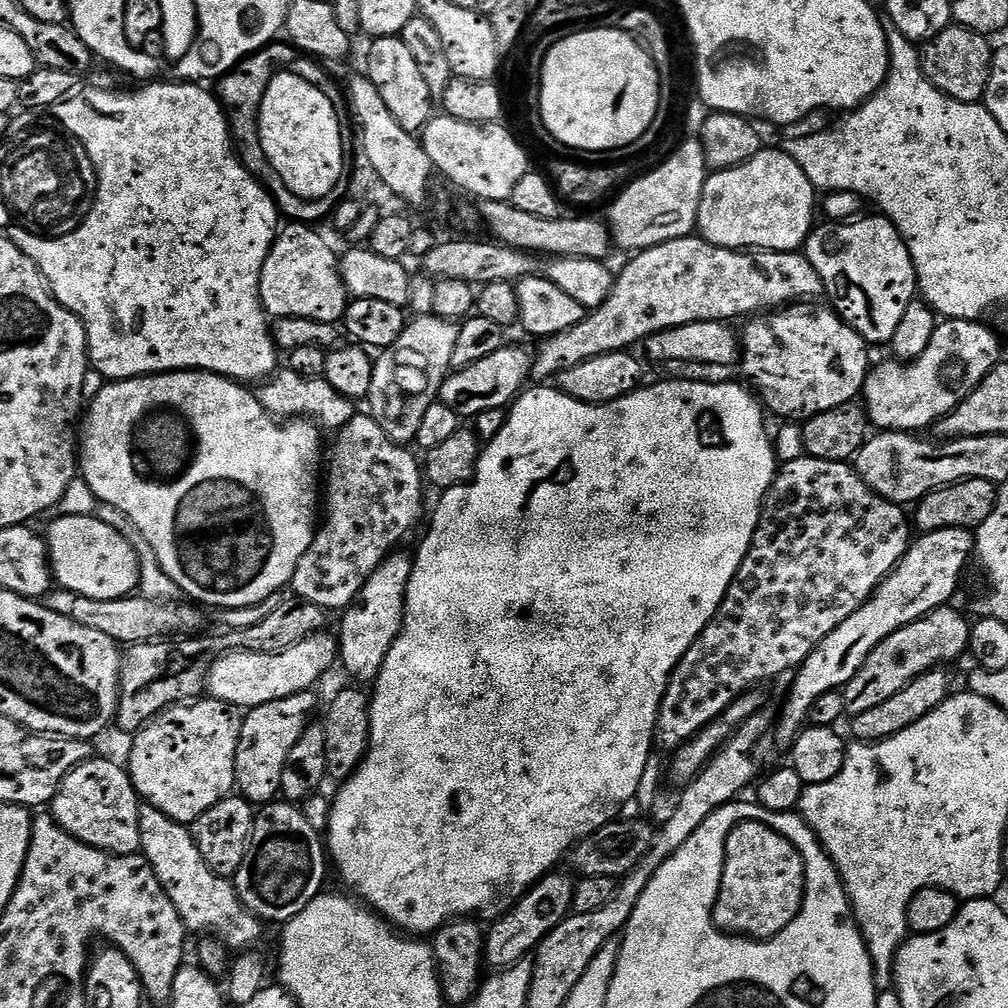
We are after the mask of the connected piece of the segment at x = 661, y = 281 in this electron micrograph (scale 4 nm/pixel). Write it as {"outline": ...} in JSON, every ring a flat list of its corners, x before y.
{"outline":[[693,234,674,238,670,242,662,242,653,248,645,248,637,252,621,272,615,273,612,281,612,293,602,302,602,306,591,309,578,322,578,326,570,326,570,330,562,330,562,334,554,334,543,341,544,344,530,360,530,372,537,381,544,382,547,376,559,378,570,366,582,366,590,358,598,358,602,354,622,352,631,349,631,344,639,345,648,337,665,332,678,326,686,326,694,322,710,322,723,320,733,322,739,316,752,318,757,314,767,314,781,308,795,306,801,302,816,302,825,295,822,278,814,270,803,251,765,252,763,250,737,250,714,246,703,236]]}

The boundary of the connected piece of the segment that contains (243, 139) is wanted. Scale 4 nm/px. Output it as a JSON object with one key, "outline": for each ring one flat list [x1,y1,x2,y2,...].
{"outline":[[280,43,267,44,260,51,244,57,236,67,215,81,214,95,224,110,224,116,228,119,228,130,232,133,236,155,240,157,240,162,246,171,272,196,273,202,280,210,281,217,312,226,317,223,315,220,327,221,331,217,334,207,333,197,323,196,320,200,303,200,301,196,294,195,289,188,285,188,282,178,276,176,274,166,268,164,266,150,262,150,260,107,262,98,266,98,266,86,270,86,270,82,275,78,281,66,292,66,296,56,298,57,297,49,293,48,291,43]]}

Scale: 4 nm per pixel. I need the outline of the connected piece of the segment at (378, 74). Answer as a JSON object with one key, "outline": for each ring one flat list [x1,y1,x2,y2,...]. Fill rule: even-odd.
{"outline":[[378,36,371,43,368,48,368,69,366,69,368,80,374,86,374,90,378,90,382,102,386,102,386,110,394,114,394,122,398,122,402,130,413,134,423,133,424,127,434,115,432,109,434,98,406,42,402,42,399,36]]}

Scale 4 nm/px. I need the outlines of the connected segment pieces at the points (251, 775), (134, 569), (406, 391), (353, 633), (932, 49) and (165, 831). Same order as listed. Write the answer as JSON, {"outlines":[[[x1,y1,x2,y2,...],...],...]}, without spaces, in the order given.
{"outlines":[[[315,691,299,692,290,698,278,698,278,702,266,702,266,706,247,709,240,721,240,737,236,751,236,788,239,795,256,806,275,801,280,796,282,770,290,750,302,738,308,728,312,711,316,708]],[[61,516,46,531,48,563,59,587,95,600,122,600,133,595,140,582,140,563,126,538,96,517]],[[417,316,405,323,394,346,383,349,375,357,372,365,374,378,370,378,366,412,394,443,411,445,426,410,437,403,444,377,453,371,454,342,458,342,459,329,459,323,440,316]],[[397,550,387,556,370,574,366,586,358,594,358,598,349,608,343,609,338,631,338,660,353,676,353,681,375,681,376,675,382,670,382,662,386,662,386,654,390,654,390,646,398,638,404,621,404,603,406,590,412,573,413,557]],[[949,26,934,39,927,41,920,52,920,68,926,78,942,94,954,98,958,102,979,104,984,99,984,91,992,69,992,53,994,51,989,37,979,36,969,28]],[[143,805,139,812,139,844,141,855,150,862,158,874,187,931,208,932,219,936,233,951,253,947,261,934,263,923,244,907,235,885,227,878,216,876,202,858,193,840,191,829,152,805]]]}

